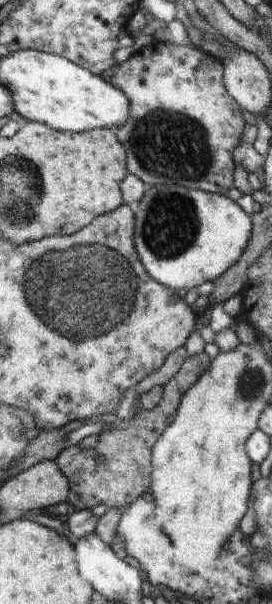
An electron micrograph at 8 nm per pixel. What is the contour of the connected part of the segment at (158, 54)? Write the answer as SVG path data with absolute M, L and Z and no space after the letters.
M145 39L139 44L139 52L134 52L127 60L118 63L111 77L111 84L119 88L127 98L129 98L129 116L127 120L117 128L114 133L121 146L125 149L127 159L127 172L133 174L141 182L145 182L148 187L155 185L179 185L188 189L197 189L213 194L225 194L229 188L233 187L235 162L233 162L233 150L237 148L237 142L241 140L243 128L245 128L245 119L241 107L231 98L223 82L223 61L205 51L189 45L175 45L173 43L164 43L158 40Z

